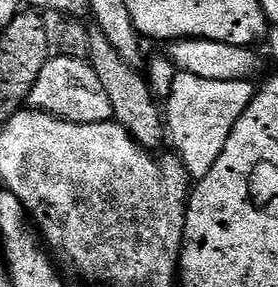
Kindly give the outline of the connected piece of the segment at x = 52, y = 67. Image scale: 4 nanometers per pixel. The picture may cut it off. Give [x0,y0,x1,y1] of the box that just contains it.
[27,57,113,124]

